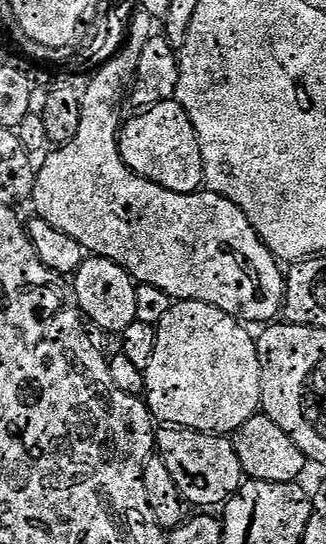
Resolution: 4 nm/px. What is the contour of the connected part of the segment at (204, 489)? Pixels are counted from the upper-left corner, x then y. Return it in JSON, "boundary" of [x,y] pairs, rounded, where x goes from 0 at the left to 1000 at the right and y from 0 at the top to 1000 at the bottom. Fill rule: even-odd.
{"boundary":[[[509,783],[482,792],[475,818],[555,910],[592,932],[684,928],[748,888],[752,871],[702,803]]]}

